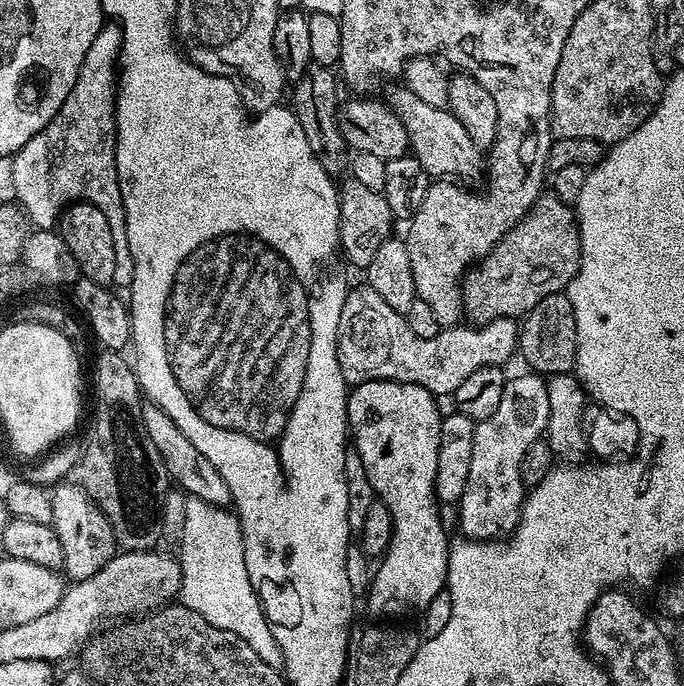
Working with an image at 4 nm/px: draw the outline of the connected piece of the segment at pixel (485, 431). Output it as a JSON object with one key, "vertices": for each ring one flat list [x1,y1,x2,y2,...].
{"vertices":[[540,374,516,376,505,383,502,399,498,401,498,410,486,419,479,421,474,430,474,455,470,457,470,478,466,478,466,490,458,501,460,508,460,528,465,537,481,542,491,541,492,536,503,537,515,532,520,522,520,509,526,499,524,480,520,477,520,467,528,456,528,451,536,444,536,439,543,437,548,431,550,418,550,394,548,381]]}

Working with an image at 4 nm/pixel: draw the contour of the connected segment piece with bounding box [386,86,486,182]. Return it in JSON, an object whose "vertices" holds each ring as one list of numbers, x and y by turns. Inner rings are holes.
{"vertices":[[406,86,399,87,386,96,386,103,394,114,398,114,402,126,406,126,411,155,415,156,418,162,422,162,429,177,455,178,460,182,468,182,464,180,474,179,479,172,481,175,486,164,482,149,474,146,470,134,466,134,466,126,458,122,454,113,448,108,429,106]]}

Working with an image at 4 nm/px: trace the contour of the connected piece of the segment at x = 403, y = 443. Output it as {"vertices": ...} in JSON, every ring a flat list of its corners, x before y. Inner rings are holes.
{"vertices":[[367,380,361,384,355,385,348,393,348,427,350,429,351,443,358,450,362,458,362,466,366,466,366,478,370,478,370,486,374,486,376,498,383,502,386,510,390,510,392,515,392,537,390,546,384,552,382,559,379,561,380,569,376,568,374,575,371,577,371,588,366,595,368,601,368,612,372,616,412,616,423,613,424,607,442,591,445,591,448,582,448,550,450,539,444,533,444,524,440,521,441,509,438,507,436,499,436,475,438,474,438,446,440,445,440,421,442,411,438,405,437,397,417,384,403,384,393,380]]}

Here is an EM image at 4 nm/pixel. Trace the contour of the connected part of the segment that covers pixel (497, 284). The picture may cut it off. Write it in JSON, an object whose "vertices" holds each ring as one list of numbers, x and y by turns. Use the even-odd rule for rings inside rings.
{"vertices":[[541,194,534,202,531,212,524,219,516,223,509,232,495,244,488,253,478,263,469,268,462,281,462,295,464,298,464,316,467,317,473,325,489,324,495,320,511,320,513,318,523,318,528,315,535,304,542,302,542,298,546,298,555,292,564,292,567,289,569,282,576,276,576,271,580,265,580,227,576,221,576,214,573,205,562,202,557,196,551,194]]}

